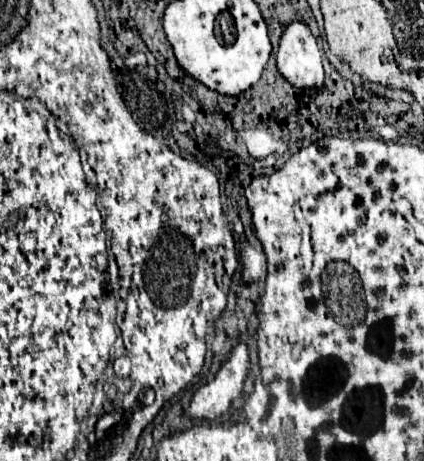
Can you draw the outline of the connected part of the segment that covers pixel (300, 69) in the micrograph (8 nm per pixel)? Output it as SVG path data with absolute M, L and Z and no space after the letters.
M292 21L286 25L276 53L276 67L294 87L322 87L322 57L306 23Z

